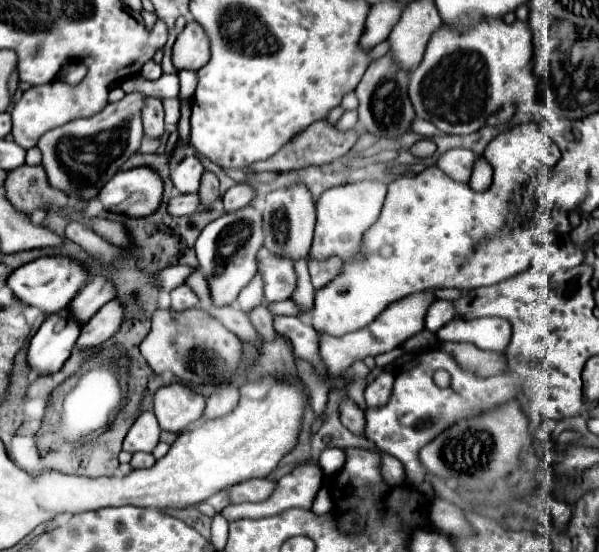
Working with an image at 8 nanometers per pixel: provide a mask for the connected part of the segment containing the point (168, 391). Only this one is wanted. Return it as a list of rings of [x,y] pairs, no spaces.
[[[169,384],[155,392],[155,416],[161,430],[179,434],[203,416],[205,398],[183,384]]]

